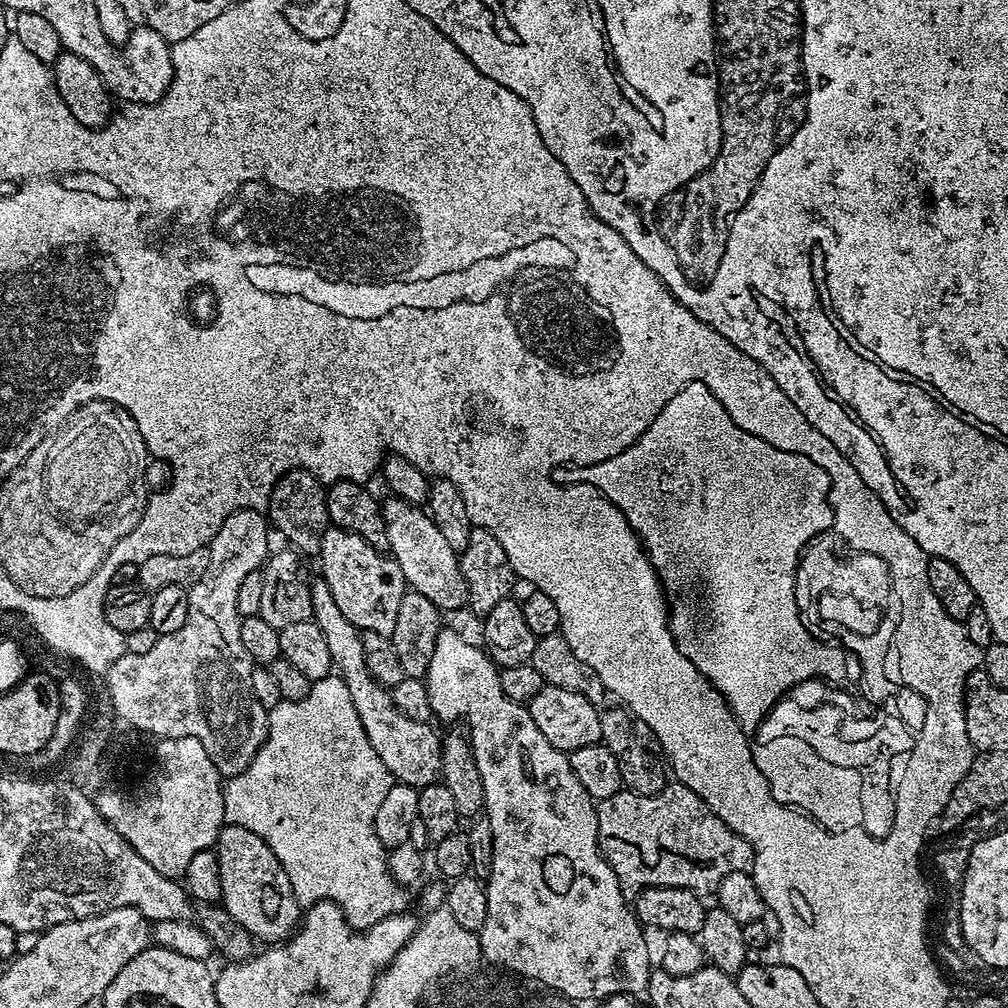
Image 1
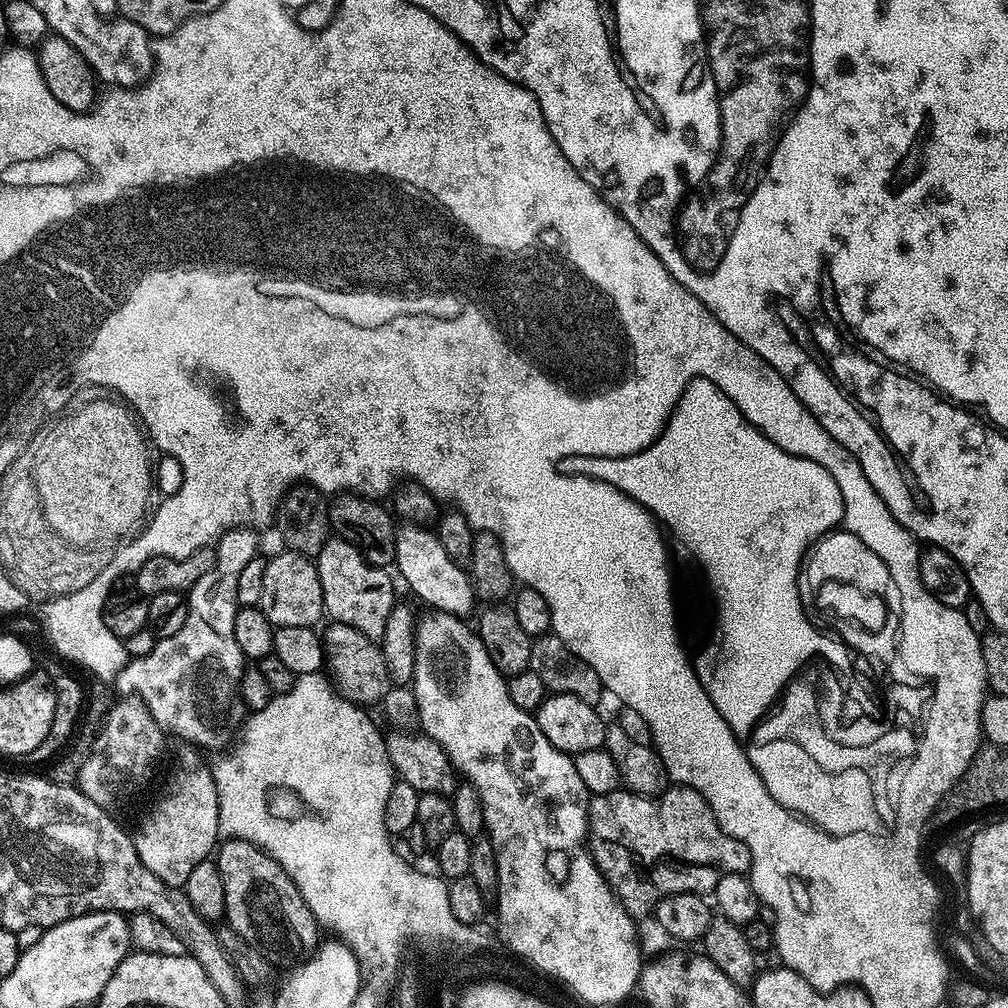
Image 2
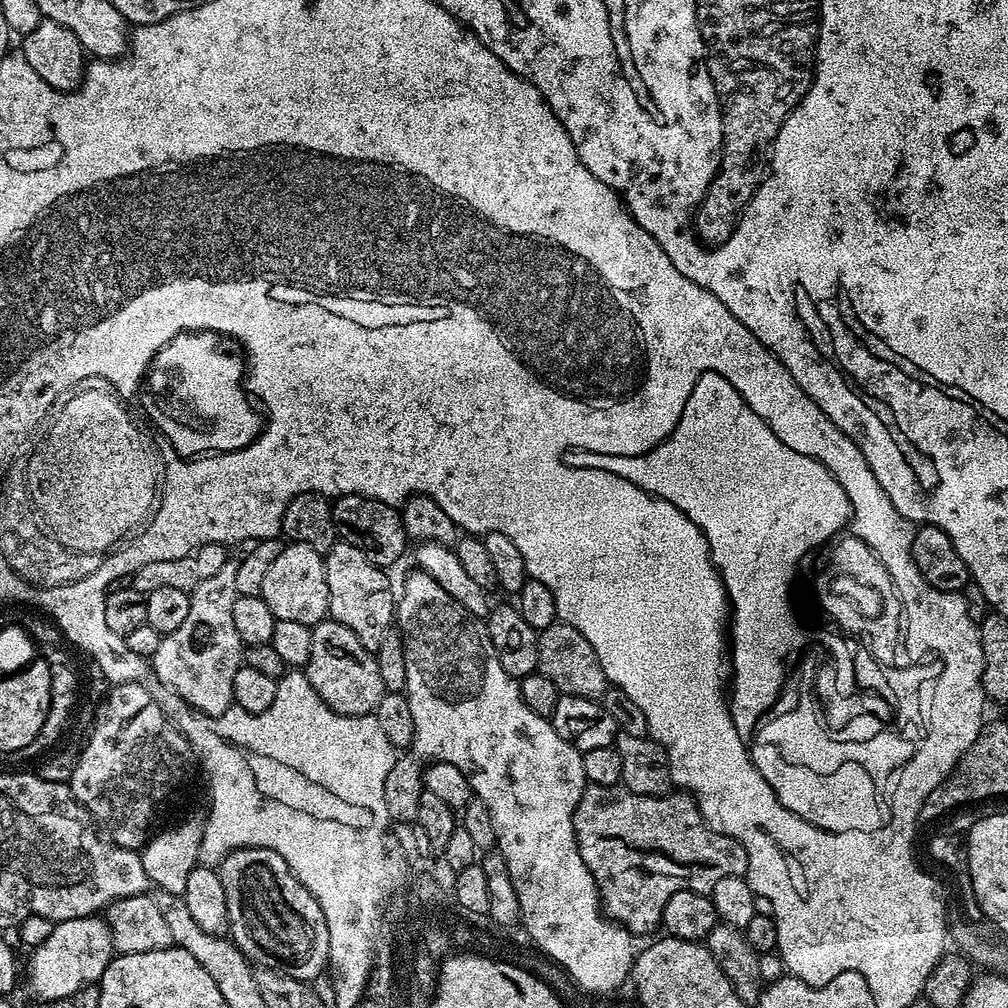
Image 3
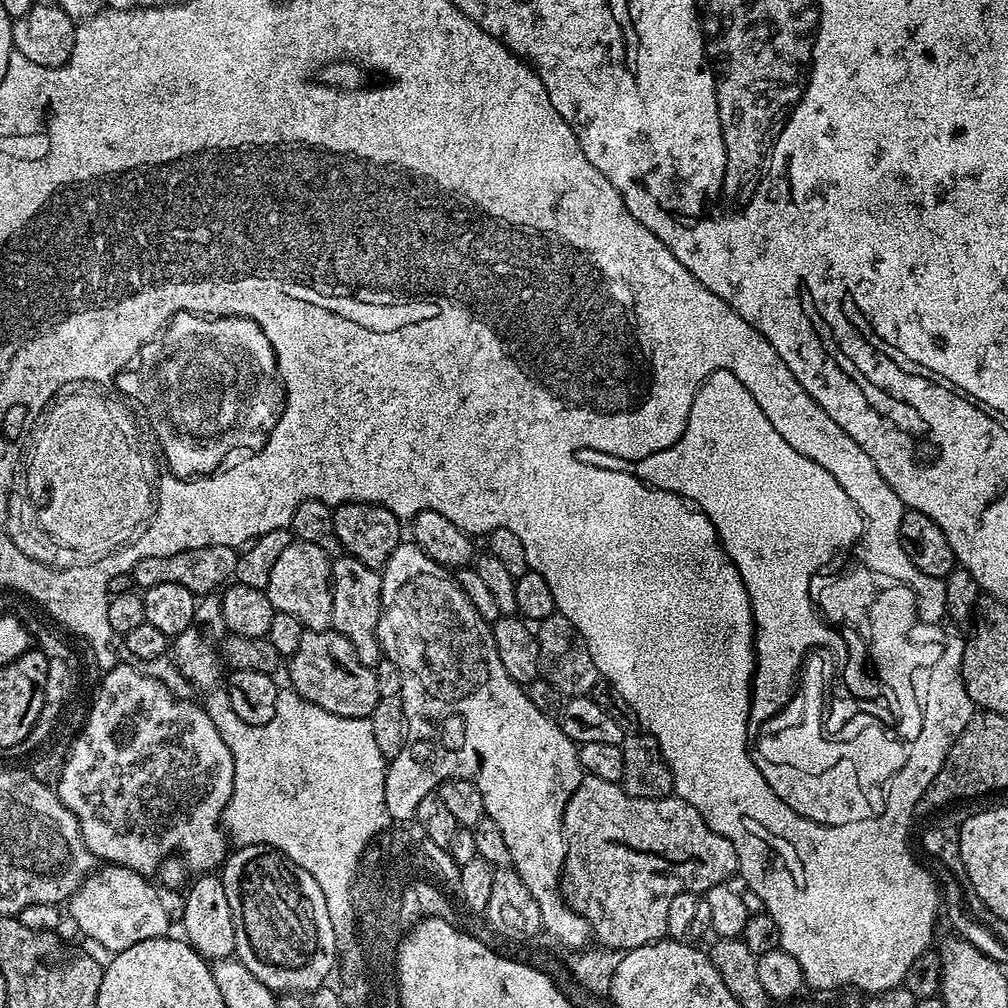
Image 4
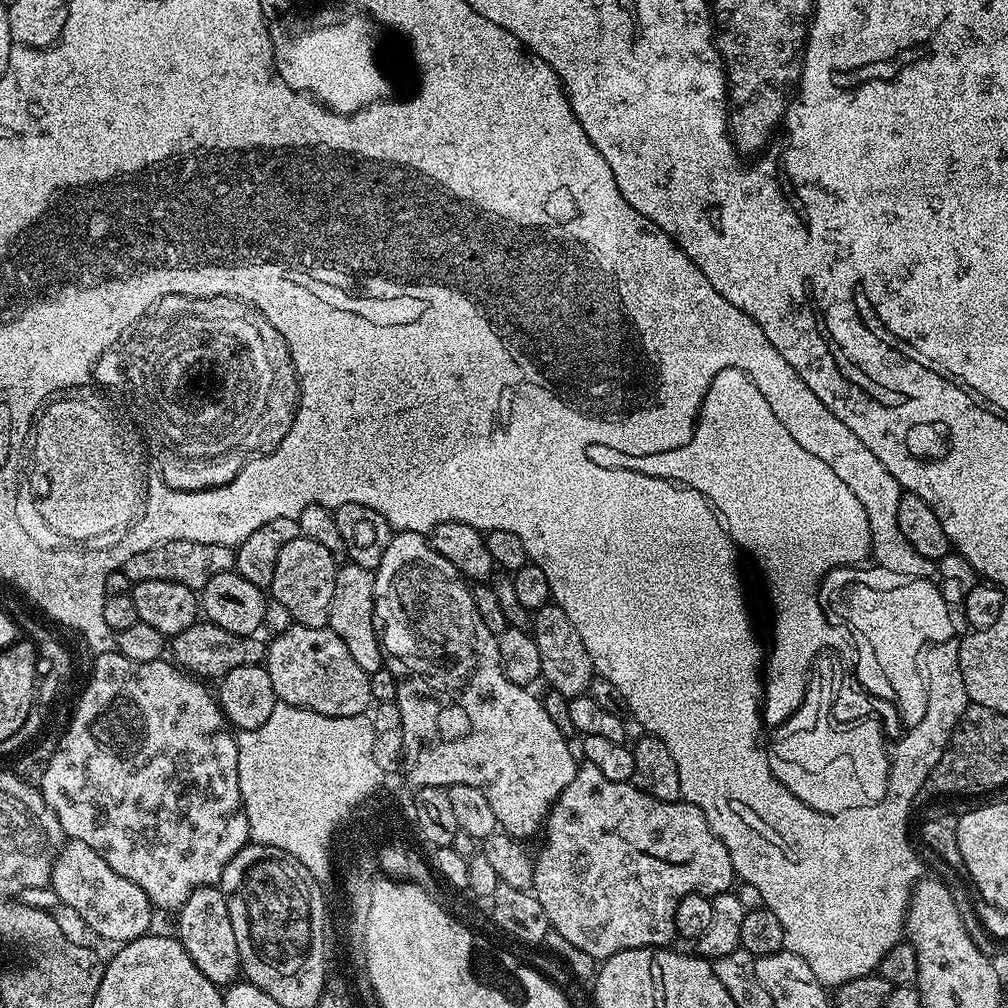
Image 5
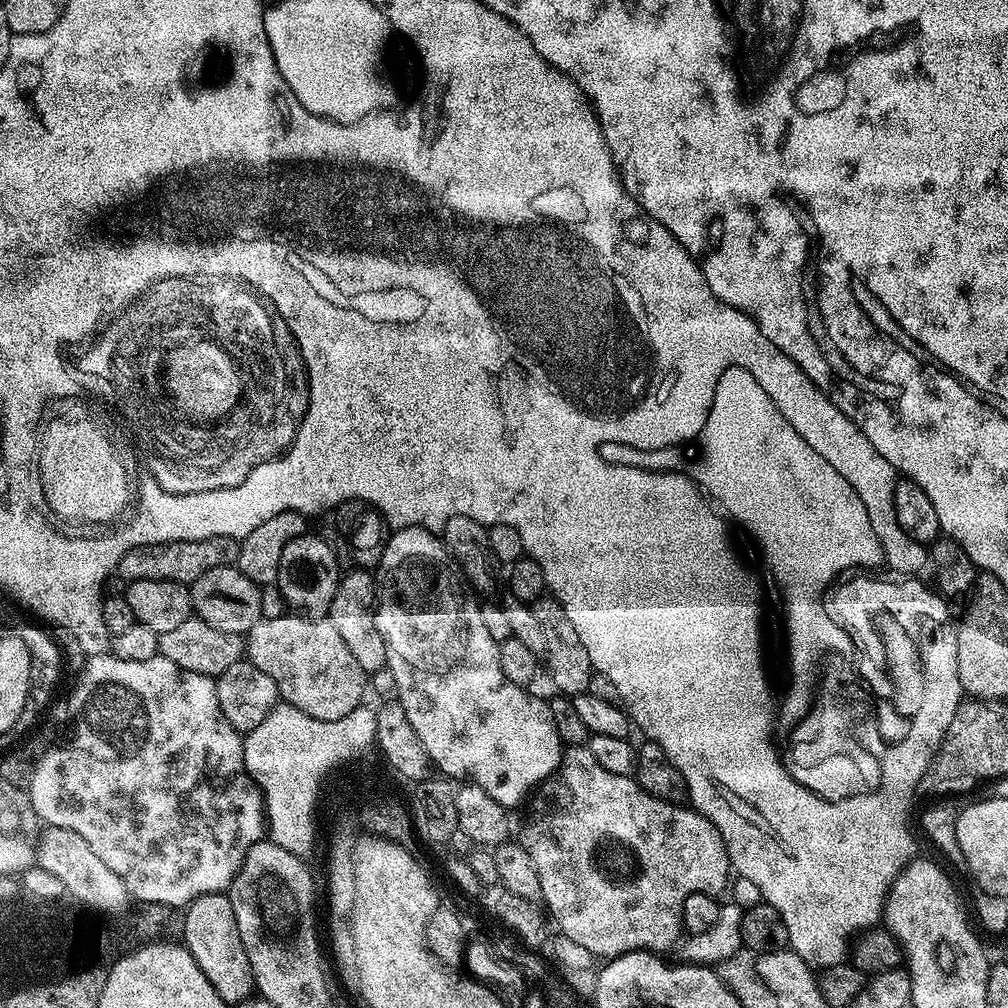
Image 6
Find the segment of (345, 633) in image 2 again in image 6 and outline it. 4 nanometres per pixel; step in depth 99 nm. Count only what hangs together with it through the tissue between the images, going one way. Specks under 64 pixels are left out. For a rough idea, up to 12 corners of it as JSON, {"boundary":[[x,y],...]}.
{"boundary":[[327,618],[261,619],[246,658],[283,703],[346,718],[366,673]]}

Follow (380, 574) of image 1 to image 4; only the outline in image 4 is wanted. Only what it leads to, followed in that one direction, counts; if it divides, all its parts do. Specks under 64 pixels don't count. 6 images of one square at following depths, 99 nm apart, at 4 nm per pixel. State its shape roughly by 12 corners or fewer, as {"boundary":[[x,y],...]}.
{"boundary":[[332,560],[332,628],[375,669],[380,572]]}

